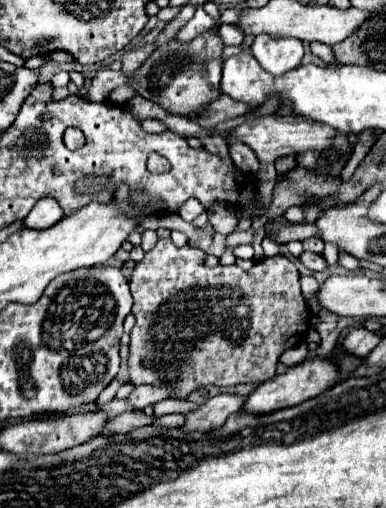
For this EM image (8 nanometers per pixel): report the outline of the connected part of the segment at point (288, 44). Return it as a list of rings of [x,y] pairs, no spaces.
[[[257,35],[253,39],[251,53],[267,73],[283,75],[289,69],[301,65],[303,43],[295,39],[273,39],[267,35]]]

